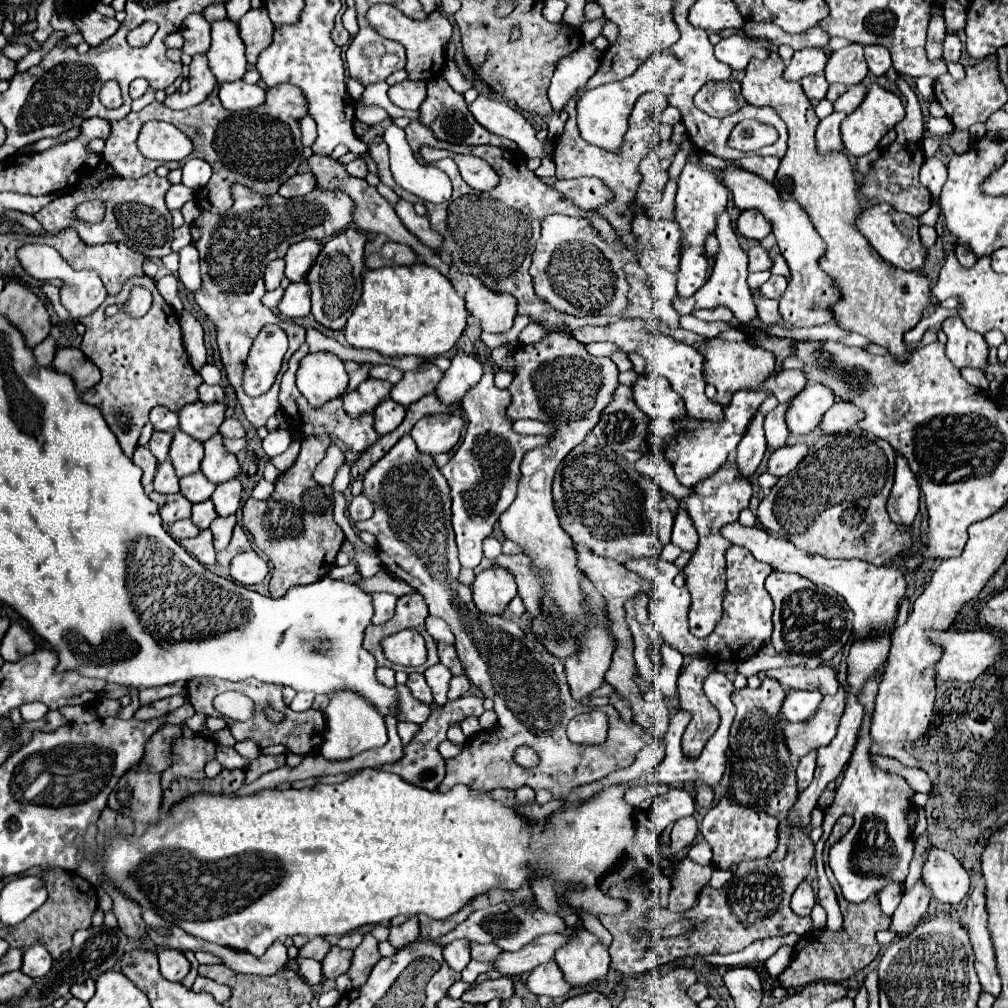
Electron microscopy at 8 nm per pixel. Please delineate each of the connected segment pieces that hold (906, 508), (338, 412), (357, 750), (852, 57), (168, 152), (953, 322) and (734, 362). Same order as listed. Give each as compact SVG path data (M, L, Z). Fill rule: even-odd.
M897 454L895 460L895 482L891 496L887 500L887 512L897 524L913 524L913 518L919 512L919 484L911 472L907 460Z
M303 344L303 346L289 358L289 368L287 368L287 372L283 374L283 378L281 378L281 392L279 392L279 402L281 402L283 412L291 418L295 432L303 432L303 434L307 434L307 436L331 434L331 436L339 438L351 452L363 454L363 452L377 440L377 432L373 430L373 416L371 416L371 412L365 414L365 416L359 416L359 418L351 418L351 416L345 414L343 404L341 404L341 398L331 400L325 408L319 408L319 410L309 408L307 400L301 396L301 392L299 392L297 386L295 386L295 372L297 372L297 368L299 368L301 358L307 356L307 352L309 352L309 350L307 350L307 344Z
M337 692L337 696L329 696L325 716L327 716L327 732L319 752L328 760L353 758L365 750L379 748L387 742L385 720L377 716L377 710L365 704L361 696L353 696L351 692Z
M849 44L847 48L835 50L829 56L825 78L829 84L845 84L853 86L859 84L867 76L867 62L863 58L863 46L861 44Z
M149 122L139 134L137 146L145 158L151 160L183 160L191 154L191 142L187 136L165 122Z
M951 316L943 322L943 332L947 334L947 358L957 370L977 368L985 370L989 346L985 338L969 328L965 328L959 316Z
M659 324L659 330L663 334L673 336L675 340L691 344L699 352L703 352L703 356L705 356L705 370L703 370L705 382L713 384L717 388L715 400L721 406L727 406L731 402L731 396L739 390L757 390L757 388L761 388L761 384L767 380L767 376L771 376L771 372L775 368L775 356L771 352L763 350L761 346L753 344L753 342L725 342L721 338L707 340L707 338L703 338L699 334L693 334L689 330L683 330L683 328L671 330L665 324Z

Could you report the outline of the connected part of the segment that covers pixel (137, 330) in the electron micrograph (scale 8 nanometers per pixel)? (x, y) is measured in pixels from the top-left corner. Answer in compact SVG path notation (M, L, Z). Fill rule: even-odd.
M133 276L125 282L119 294L107 296L103 306L95 310L93 316L81 320L87 332L81 342L81 352L101 370L101 382L87 390L81 398L101 410L105 422L117 436L125 456L133 456L135 444L139 440L141 428L149 418L149 410L157 404L179 412L185 404L198 401L197 388L203 382L189 364L189 356L183 346L178 314L165 302L158 292L155 280L149 276ZM139 284L151 290L153 306L143 318L131 318L123 312L107 318L103 310L109 304L125 302L131 288Z

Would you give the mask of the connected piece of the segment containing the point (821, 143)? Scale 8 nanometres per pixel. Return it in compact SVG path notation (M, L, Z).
M833 112L827 118L823 118L817 126L817 148L821 154L825 152L843 152L843 144L841 144L841 122L843 122L845 114L841 112Z

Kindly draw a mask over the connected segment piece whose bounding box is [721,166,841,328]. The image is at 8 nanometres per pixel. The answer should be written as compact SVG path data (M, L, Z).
M729 166L721 174L721 182L731 190L735 204L741 210L757 208L763 212L763 216L773 224L773 234L777 238L777 246L787 260L791 268L791 282L785 290L785 294L779 298L779 310L789 324L797 328L811 328L819 324L831 324L833 320L833 306L841 300L841 292L837 290L837 284L833 282L831 276L827 276L819 268L819 260L825 254L825 244L817 230L813 228L807 212L799 206L795 200L783 200L775 186L751 172L745 172L737 166Z

